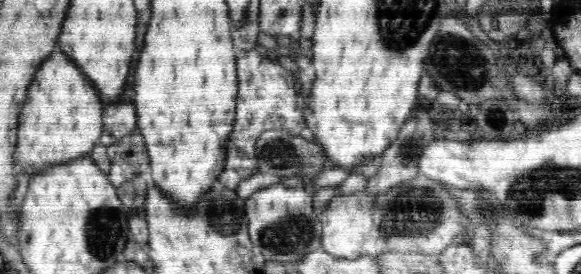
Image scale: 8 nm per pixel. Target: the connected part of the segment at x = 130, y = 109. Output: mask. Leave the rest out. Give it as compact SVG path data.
M119 103L119 105L107 105L102 109L103 131L100 143L111 146L123 136L133 133L137 129L137 117L133 103Z

